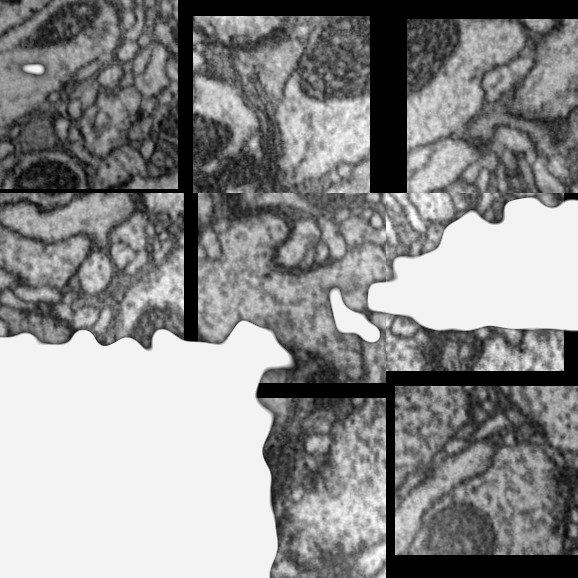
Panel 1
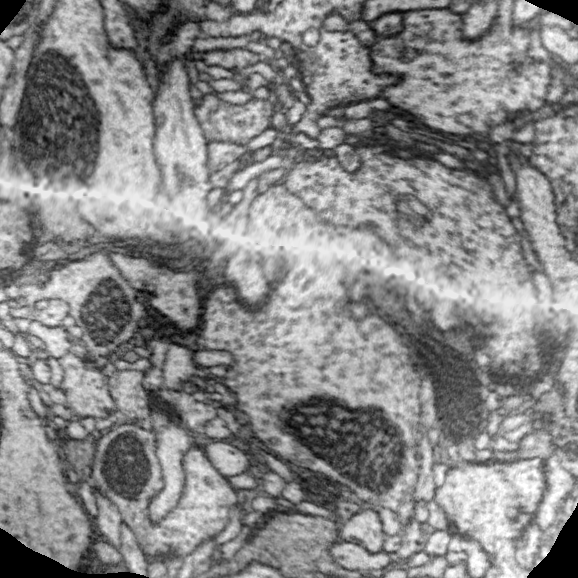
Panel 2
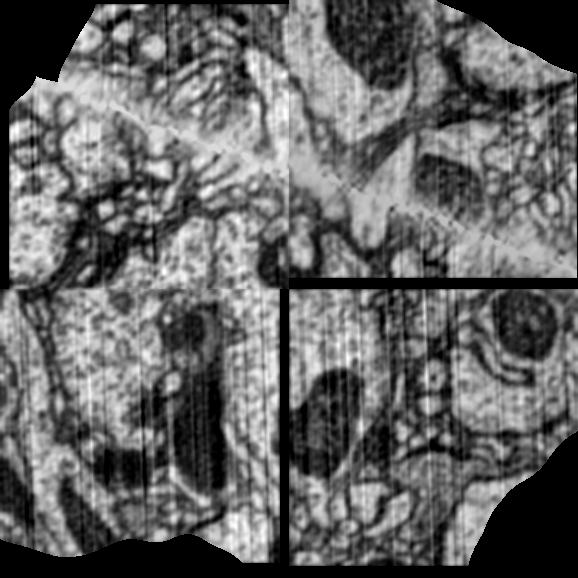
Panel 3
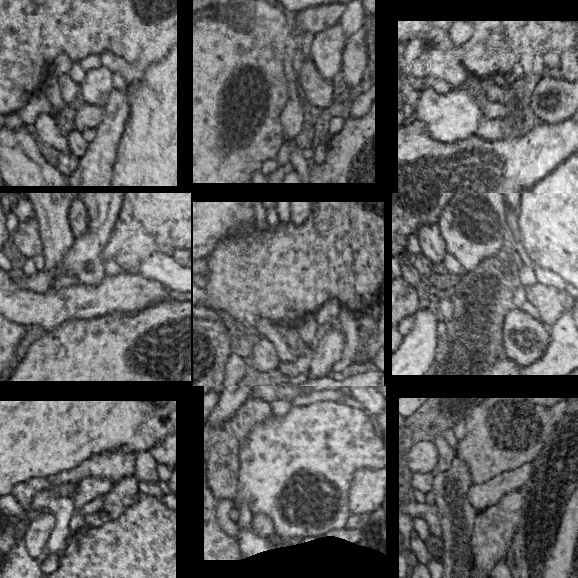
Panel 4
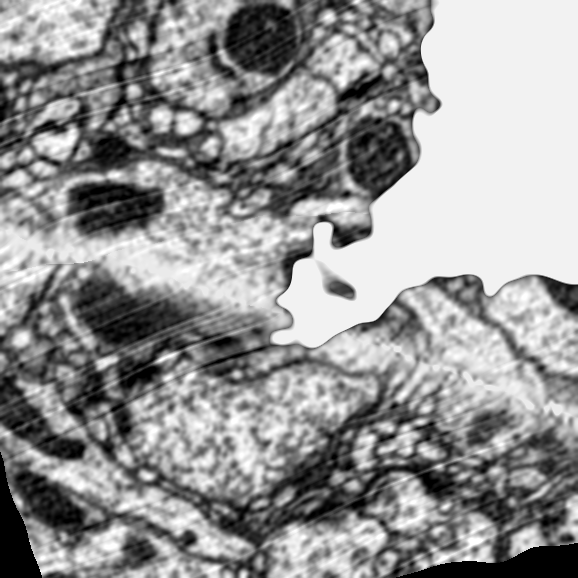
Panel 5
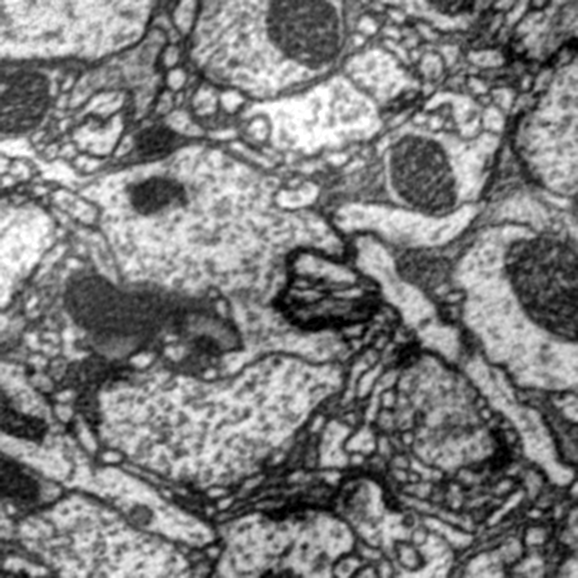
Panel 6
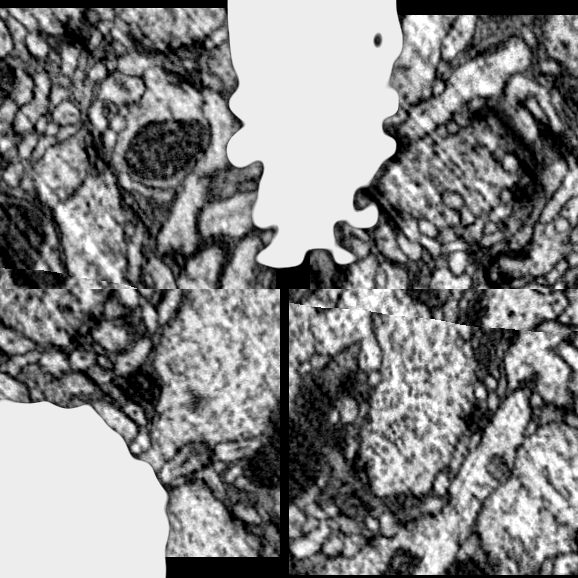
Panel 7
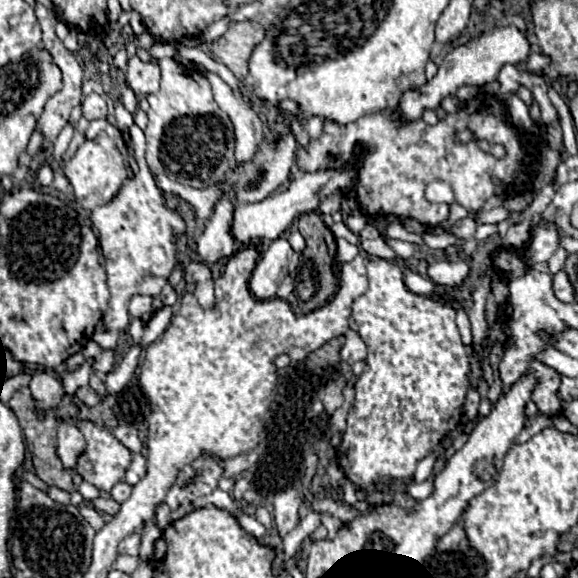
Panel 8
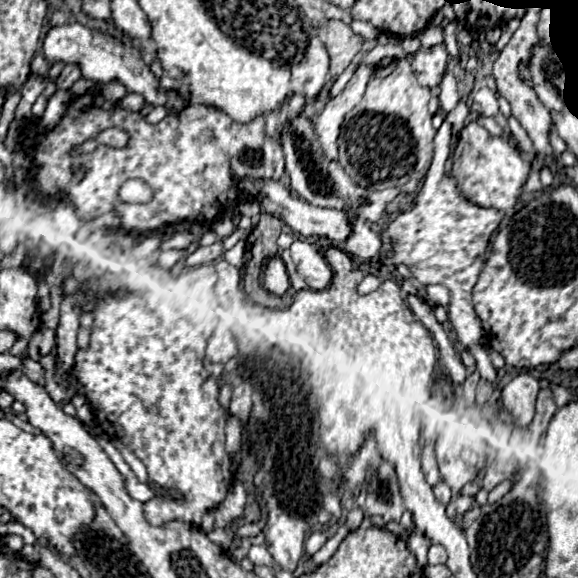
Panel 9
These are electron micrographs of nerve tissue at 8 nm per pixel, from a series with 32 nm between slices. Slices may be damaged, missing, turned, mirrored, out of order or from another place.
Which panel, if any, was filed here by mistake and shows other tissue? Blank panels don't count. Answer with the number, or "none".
4

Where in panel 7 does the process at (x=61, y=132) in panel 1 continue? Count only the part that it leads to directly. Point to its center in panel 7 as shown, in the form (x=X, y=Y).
(x=13, y=173)

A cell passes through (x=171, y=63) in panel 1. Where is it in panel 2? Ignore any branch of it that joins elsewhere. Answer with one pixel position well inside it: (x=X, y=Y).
(x=57, y=309)

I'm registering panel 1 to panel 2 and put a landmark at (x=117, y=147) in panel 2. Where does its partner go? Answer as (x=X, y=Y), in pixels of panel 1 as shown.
(x=365, y=111)

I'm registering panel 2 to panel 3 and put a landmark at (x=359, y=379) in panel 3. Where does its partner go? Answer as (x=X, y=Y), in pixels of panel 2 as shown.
(x=290, y=423)

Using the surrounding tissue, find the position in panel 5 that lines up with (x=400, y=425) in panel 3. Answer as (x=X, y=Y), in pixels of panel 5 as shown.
(x=133, y=138)

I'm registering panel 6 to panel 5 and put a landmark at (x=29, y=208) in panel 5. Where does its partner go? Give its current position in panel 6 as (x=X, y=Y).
(x=71, y=200)

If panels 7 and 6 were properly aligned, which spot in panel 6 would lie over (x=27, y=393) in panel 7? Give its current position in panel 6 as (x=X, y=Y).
(x=129, y=42)

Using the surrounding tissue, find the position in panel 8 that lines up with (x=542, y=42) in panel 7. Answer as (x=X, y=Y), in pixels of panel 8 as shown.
(x=536, y=35)

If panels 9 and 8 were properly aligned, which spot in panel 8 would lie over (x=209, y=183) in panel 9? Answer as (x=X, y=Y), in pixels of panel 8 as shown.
(x=374, y=182)

